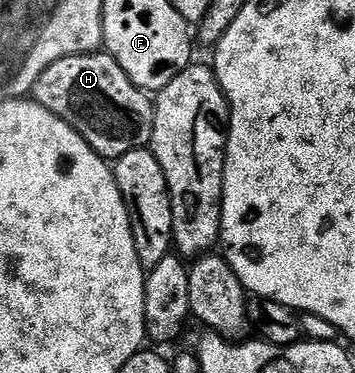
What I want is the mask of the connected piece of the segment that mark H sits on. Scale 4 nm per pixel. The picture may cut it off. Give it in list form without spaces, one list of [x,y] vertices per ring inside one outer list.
[[[107,52],[75,54],[60,58],[35,75],[32,84],[31,97],[34,101],[45,106],[50,112],[54,112],[54,116],[66,120],[66,124],[70,124],[70,128],[74,128],[74,132],[78,132],[78,136],[82,136],[82,140],[86,140],[86,144],[90,144],[90,148],[94,148],[105,160],[115,160],[126,151],[133,149],[137,145],[136,137],[143,130],[145,133],[149,125],[149,95],[136,86],[130,80],[130,76],[126,76],[126,72],[122,72],[118,60],[114,60]]]

